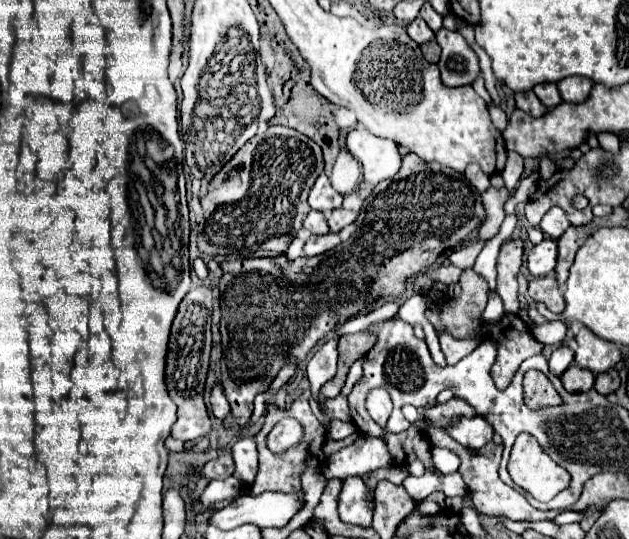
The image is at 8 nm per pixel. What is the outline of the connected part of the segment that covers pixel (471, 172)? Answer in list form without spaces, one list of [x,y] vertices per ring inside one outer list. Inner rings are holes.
[[[470,163],[470,165],[466,167],[464,175],[466,175],[466,179],[468,179],[472,185],[476,185],[476,189],[482,191],[482,193],[490,187],[490,175],[486,175],[476,163]]]

